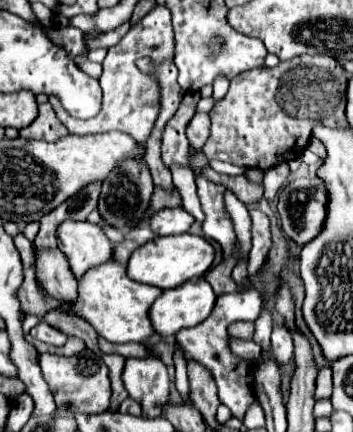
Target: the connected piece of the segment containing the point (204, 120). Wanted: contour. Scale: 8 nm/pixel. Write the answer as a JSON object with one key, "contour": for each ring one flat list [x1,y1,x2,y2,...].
{"contour":[[204,112,194,114,194,118,190,120,190,124,186,128,186,136,188,136,190,144,194,148,202,150,202,146,208,140,208,134,210,134,210,118,208,118,208,114,204,114]]}

